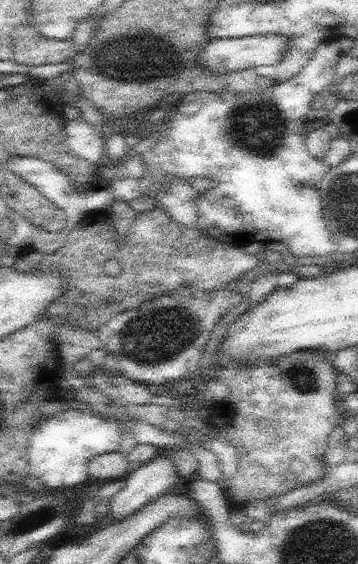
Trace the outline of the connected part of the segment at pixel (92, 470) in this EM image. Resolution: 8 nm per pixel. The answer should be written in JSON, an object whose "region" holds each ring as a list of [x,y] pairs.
{"region":[[[119,450],[117,452],[107,452],[99,454],[89,460],[87,464],[87,482],[115,482],[115,480],[125,480],[133,470],[133,464],[123,456]]]}

